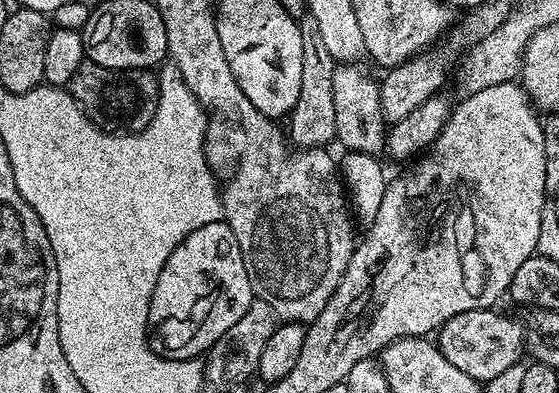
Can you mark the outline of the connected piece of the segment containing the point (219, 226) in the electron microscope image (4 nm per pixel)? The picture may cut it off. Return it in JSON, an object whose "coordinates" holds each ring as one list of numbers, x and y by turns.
{"coordinates":[[223,220,193,230,169,254,149,302,147,340,159,356,170,360,202,357,249,310,253,299,249,274,237,238]]}

